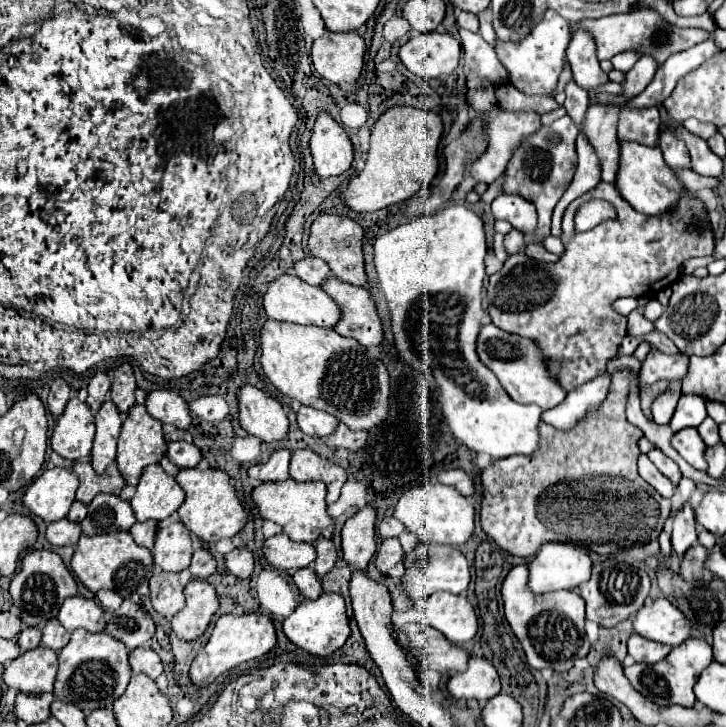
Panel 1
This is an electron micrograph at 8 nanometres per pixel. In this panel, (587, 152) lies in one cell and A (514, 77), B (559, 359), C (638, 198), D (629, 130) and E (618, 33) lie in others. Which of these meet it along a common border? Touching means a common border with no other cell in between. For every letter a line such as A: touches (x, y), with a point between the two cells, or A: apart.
A: apart
B: touches (571, 202)
C: apart
D: apart
E: apart

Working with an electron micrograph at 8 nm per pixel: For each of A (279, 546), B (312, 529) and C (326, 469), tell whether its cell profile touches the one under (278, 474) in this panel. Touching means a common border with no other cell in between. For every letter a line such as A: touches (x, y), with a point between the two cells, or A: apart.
A: apart
B: touches (272, 481)
C: touches (288, 465)

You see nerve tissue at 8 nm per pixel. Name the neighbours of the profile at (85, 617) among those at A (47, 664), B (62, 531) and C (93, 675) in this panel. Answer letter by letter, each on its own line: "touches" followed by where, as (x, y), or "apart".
A: apart
B: apart
C: touches (87, 630)

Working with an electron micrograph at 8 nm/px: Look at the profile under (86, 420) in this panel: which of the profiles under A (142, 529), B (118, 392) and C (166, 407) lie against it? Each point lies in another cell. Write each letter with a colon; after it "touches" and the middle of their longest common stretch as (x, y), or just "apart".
A: apart
B: apart
C: apart

